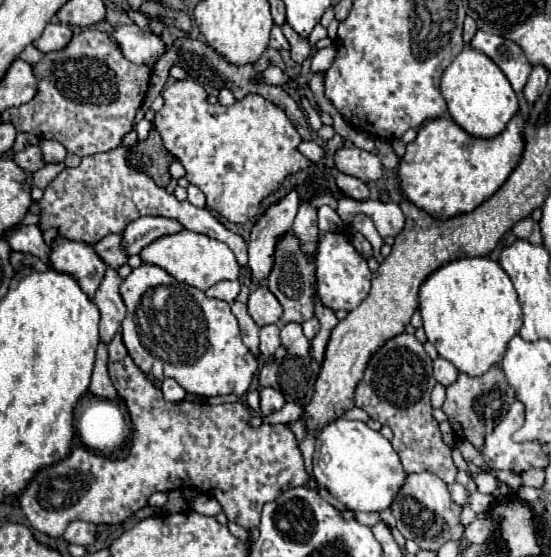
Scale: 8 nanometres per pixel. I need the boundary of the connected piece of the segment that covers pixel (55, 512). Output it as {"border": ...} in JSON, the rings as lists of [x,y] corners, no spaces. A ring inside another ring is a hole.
{"border":[[[127,356],[123,362],[108,363],[109,377],[122,401],[127,404],[131,422],[133,422],[133,438],[131,450],[127,458],[107,460],[107,458],[91,458],[93,452],[85,448],[75,448],[71,454],[57,462],[55,466],[39,470],[29,482],[27,490],[19,496],[21,508],[35,530],[47,534],[51,538],[59,538],[67,524],[73,520],[83,520],[91,524],[117,524],[125,518],[133,516],[139,508],[147,504],[147,498],[153,492],[169,492],[177,488],[195,488],[213,494],[221,506],[225,516],[243,526],[255,528],[259,526],[261,508],[265,502],[275,500],[281,492],[295,486],[305,486],[309,476],[303,466],[301,450],[295,440],[295,434],[285,424],[263,424],[259,428],[249,426],[249,410],[241,402],[235,404],[197,404],[197,402],[167,402],[159,388],[133,364]]]}

